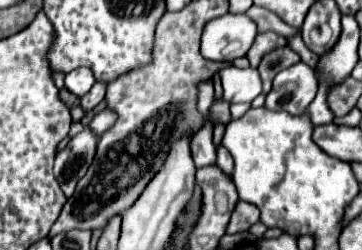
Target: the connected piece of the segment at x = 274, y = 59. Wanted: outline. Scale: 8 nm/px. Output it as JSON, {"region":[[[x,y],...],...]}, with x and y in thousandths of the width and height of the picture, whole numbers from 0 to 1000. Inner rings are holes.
{"region":[[[801,184],[751,200],[746,216],[735,216],[735,232],[724,232],[724,248],[718,248],[718,264],[713,264],[713,288],[718,288],[718,312],[724,312],[724,360],[729,360],[729,376],[746,368],[746,344],[751,344],[757,304],[762,304],[773,280],[785,280],[785,272],[818,256],[823,240],[829,240],[823,216],[818,216]]]}

